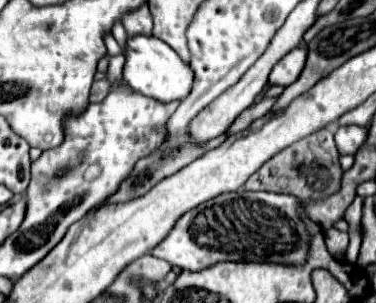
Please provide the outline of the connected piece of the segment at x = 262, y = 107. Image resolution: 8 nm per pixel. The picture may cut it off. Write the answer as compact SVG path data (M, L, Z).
M274 96L274 98L266 98L266 100L262 100L260 104L246 108L246 110L244 110L236 120L234 120L234 124L228 128L228 130L230 130L230 132L228 132L228 136L230 136L230 134L234 134L234 132L244 130L244 126L248 126L248 122L252 122L252 120L260 118L262 114L266 114L266 112L274 106L274 102L276 102L276 100L278 100L278 96Z

